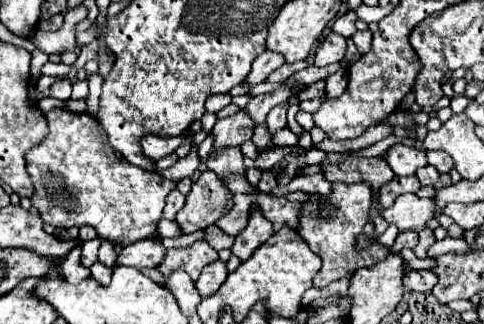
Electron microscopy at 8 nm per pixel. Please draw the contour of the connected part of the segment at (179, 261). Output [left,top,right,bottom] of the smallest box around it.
[159,240,217,282]

